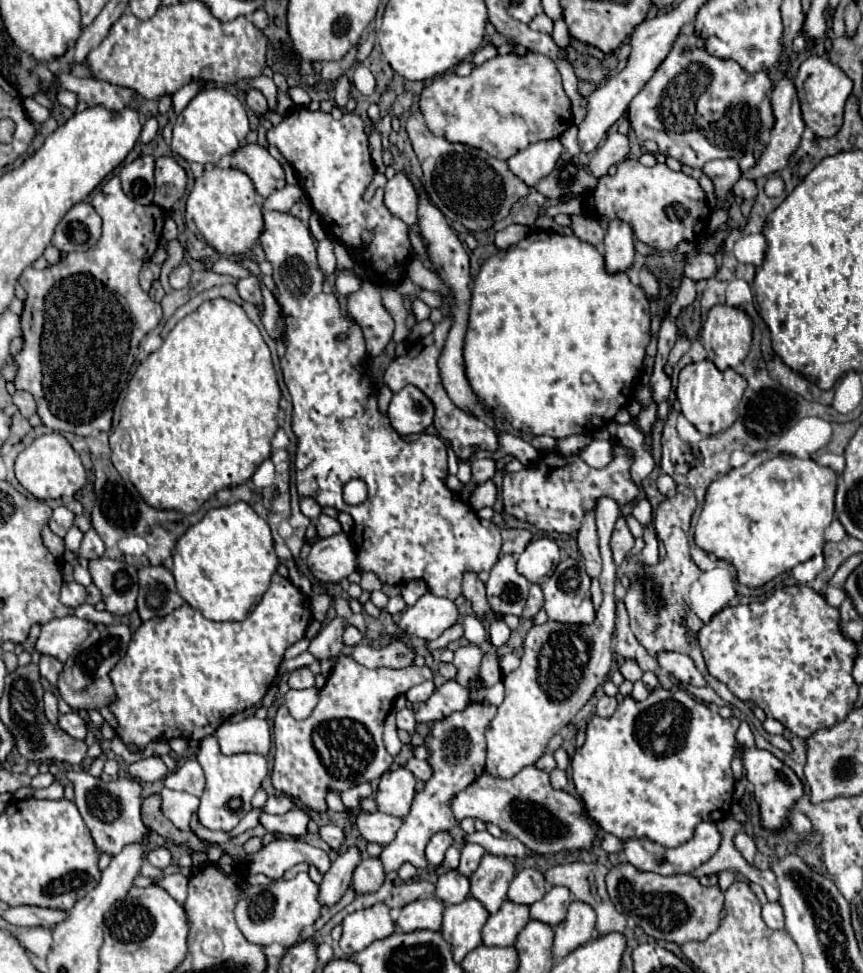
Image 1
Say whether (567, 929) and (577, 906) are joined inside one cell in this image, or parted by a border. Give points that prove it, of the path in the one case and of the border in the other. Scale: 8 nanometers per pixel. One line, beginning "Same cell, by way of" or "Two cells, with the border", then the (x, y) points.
Same cell, by way of (574, 918)

